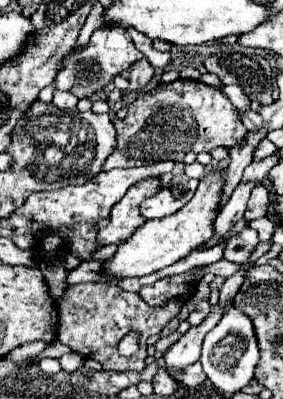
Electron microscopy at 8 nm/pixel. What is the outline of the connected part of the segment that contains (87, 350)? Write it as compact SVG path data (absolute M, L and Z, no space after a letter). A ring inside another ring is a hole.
M88 282L88 284L72 284L66 286L60 300L56 300L58 306L58 340L66 346L70 346L74 352L98 360L104 370L114 372L142 372L146 368L144 364L144 344L150 336L156 336L162 332L162 328L182 310L182 306L190 298L174 298L174 302L162 304L162 306L148 306L140 294L130 294L118 288L114 282ZM136 330L142 334L140 340L140 352L132 358L124 358L118 354L118 342L120 338Z

